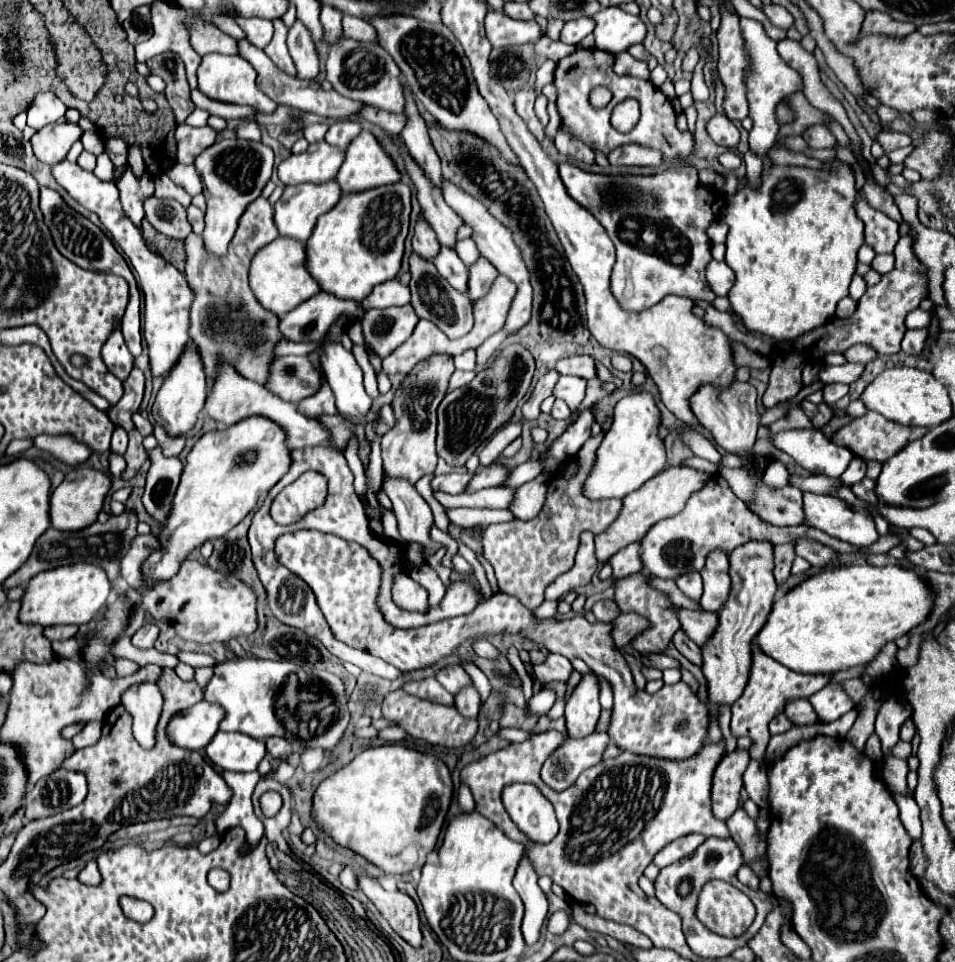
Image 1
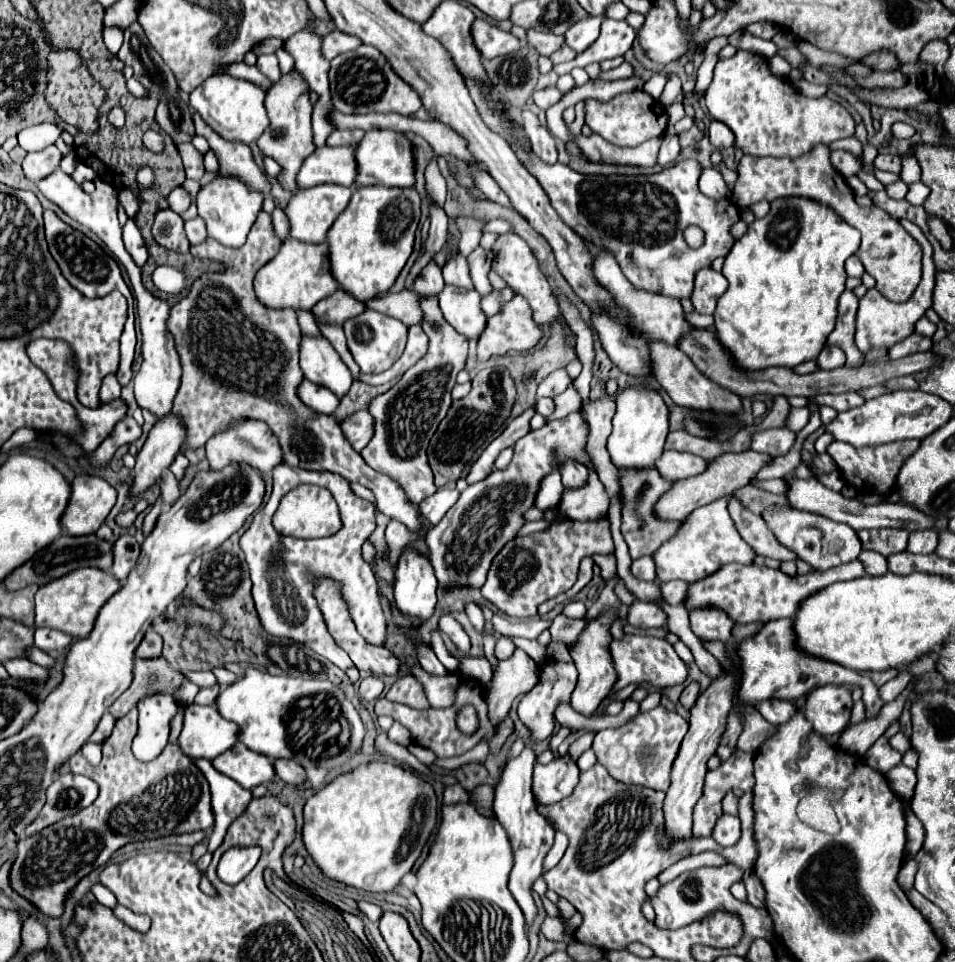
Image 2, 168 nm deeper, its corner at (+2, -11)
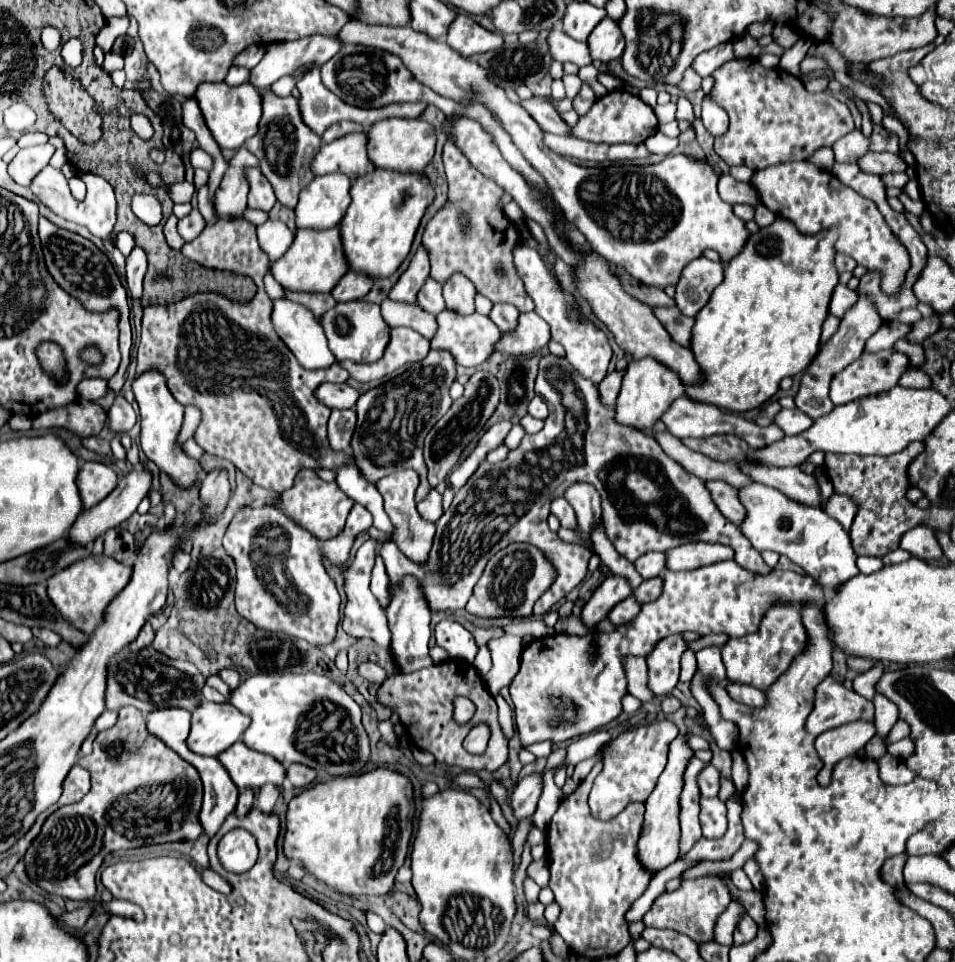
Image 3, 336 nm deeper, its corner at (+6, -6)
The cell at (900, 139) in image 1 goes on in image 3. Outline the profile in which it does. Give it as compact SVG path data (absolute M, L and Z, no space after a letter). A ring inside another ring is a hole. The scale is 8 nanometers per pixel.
M868 151L860 161L858 161L858 167L862 171L868 171L868 173L874 173L874 175L884 175L884 173L892 173L892 171L906 171L906 161L900 157L900 155L894 155L894 153L874 153L874 151Z

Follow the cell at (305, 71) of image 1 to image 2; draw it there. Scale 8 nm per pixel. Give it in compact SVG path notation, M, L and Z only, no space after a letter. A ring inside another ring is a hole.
M292 70L290 74L282 76L268 92L266 92L266 100L264 106L268 110L268 118L270 118L270 126L268 130L264 130L264 134L258 140L258 148L264 156L274 158L280 164L280 174L276 176L278 184L288 190L288 192L296 192L296 174L304 162L304 158L308 158L316 146L312 140L312 124L310 124L310 114L312 114L312 102L308 100L308 86L302 80L302 76Z

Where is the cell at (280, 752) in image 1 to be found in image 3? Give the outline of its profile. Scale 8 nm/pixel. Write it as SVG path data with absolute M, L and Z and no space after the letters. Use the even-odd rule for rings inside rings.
M294 763L294 765L290 765L290 767L286 769L286 777L290 779L290 783L292 783L294 787L306 789L306 787L314 781L316 771L310 769L310 767L304 767L304 765L300 765L300 763Z

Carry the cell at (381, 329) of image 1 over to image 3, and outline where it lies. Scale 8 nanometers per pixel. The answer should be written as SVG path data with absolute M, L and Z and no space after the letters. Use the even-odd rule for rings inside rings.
M358 299L350 303L338 303L322 317L322 327L328 337L330 351L338 361L350 359L356 363L374 363L382 359L388 343L390 343L390 329L380 313L380 305Z

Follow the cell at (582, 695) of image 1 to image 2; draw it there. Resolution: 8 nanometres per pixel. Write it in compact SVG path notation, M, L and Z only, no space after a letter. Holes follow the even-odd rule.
M610 606L602 610L598 618L586 624L584 632L578 636L578 642L574 644L574 648L570 648L572 662L578 668L578 684L576 684L576 690L572 692L572 708L584 716L592 716L592 712L600 706L600 702L608 696L608 692L616 684L616 670L612 668L612 656L608 648L612 642L610 626L614 620L618 620L618 608Z

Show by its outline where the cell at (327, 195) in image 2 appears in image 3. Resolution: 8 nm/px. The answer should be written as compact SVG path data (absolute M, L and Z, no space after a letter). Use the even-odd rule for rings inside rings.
M340 173L316 177L300 193L294 209L298 229L330 229L340 223L350 205L350 179Z

